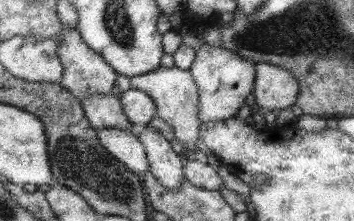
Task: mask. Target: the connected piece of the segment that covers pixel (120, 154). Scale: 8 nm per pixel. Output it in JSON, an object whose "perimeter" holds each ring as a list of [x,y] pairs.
{"perimeter":[[[115,128],[102,129],[98,132],[98,139],[106,150],[136,176],[143,176],[150,171],[143,144],[139,142],[137,134],[130,130]]]}

